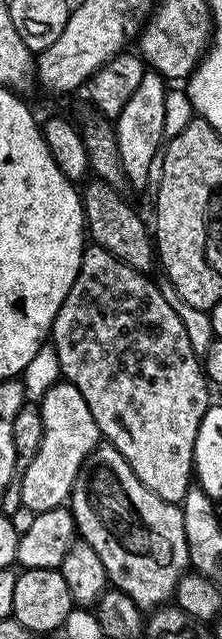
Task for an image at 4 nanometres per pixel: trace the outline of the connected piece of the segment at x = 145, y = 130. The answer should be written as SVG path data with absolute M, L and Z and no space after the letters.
M144 69L141 76L141 84L137 84L133 96L121 108L121 116L114 119L117 151L120 152L121 167L132 187L143 188L147 185L149 168L152 165L153 156L161 150L165 142L165 98L168 92L168 83L156 70Z

